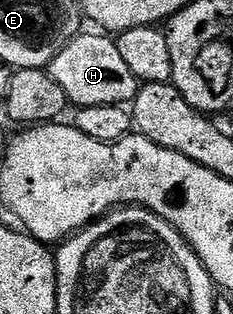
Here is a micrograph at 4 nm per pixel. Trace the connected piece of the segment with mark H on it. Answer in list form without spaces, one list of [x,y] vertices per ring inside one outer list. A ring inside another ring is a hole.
[[[80,34],[75,37],[61,54],[49,66],[51,77],[65,90],[68,101],[79,108],[89,106],[105,106],[106,104],[126,105],[135,99],[140,90],[140,83],[135,79],[133,70],[121,59],[115,40],[110,35],[87,36]]]

